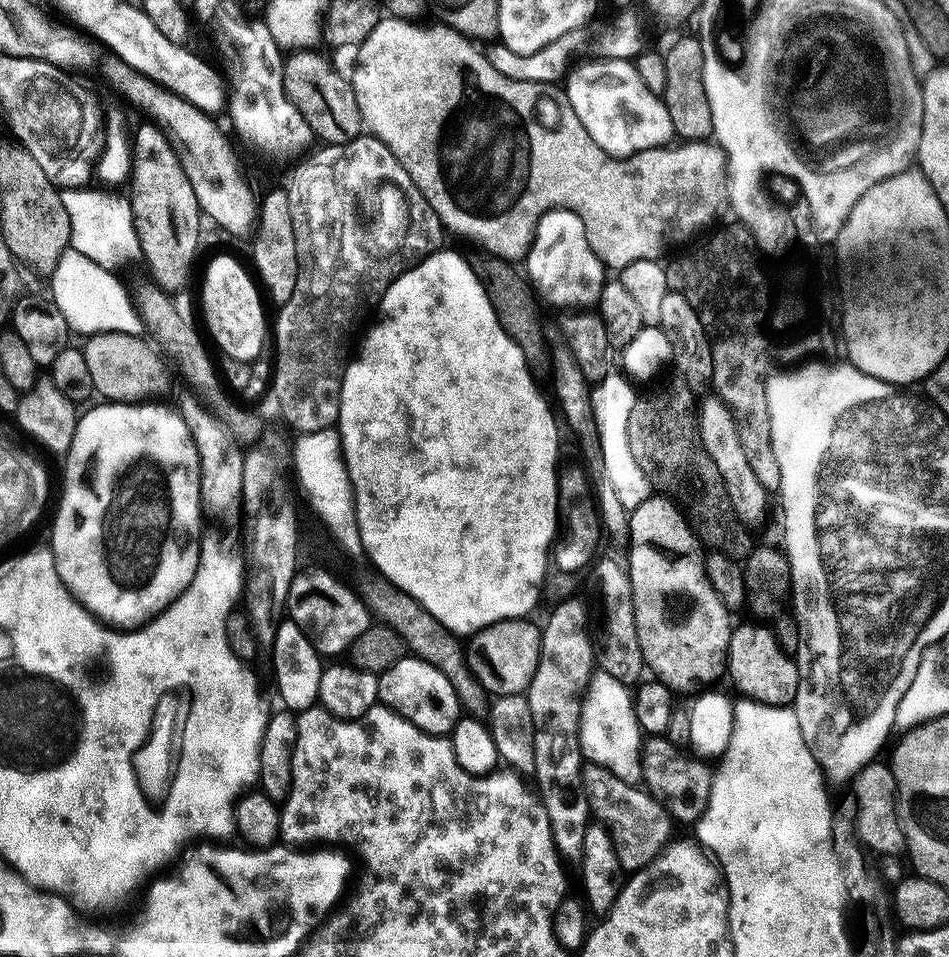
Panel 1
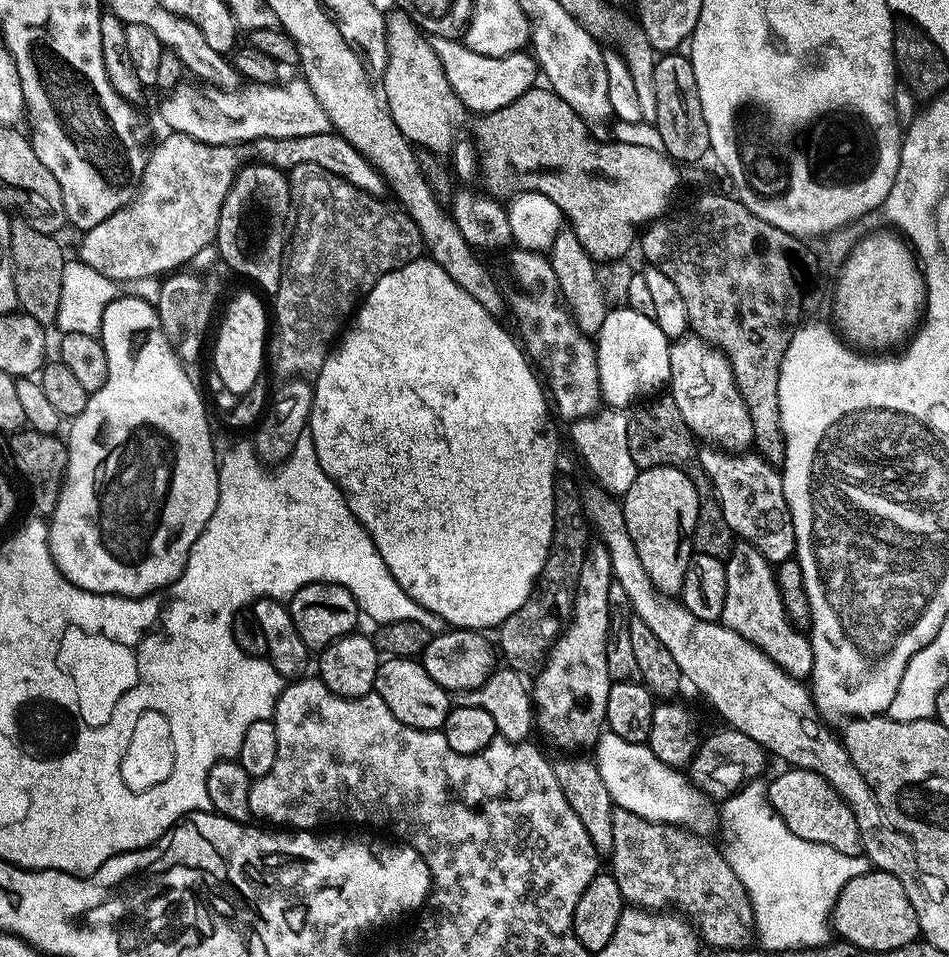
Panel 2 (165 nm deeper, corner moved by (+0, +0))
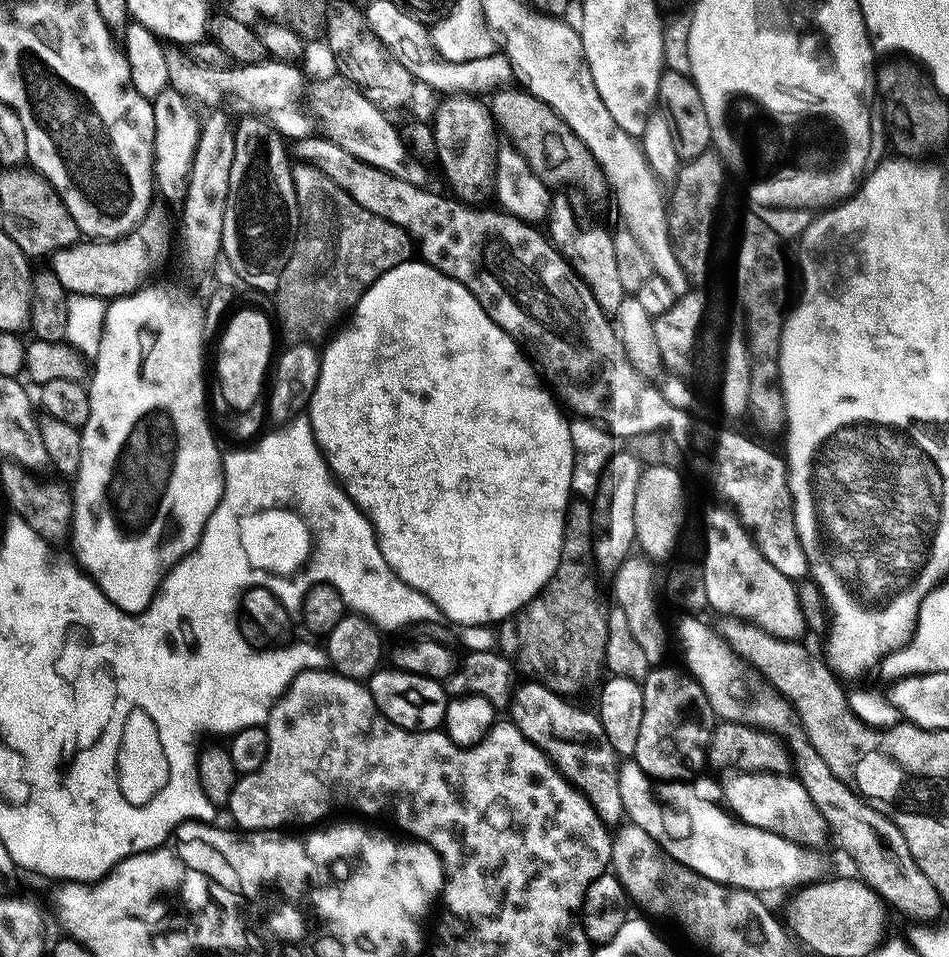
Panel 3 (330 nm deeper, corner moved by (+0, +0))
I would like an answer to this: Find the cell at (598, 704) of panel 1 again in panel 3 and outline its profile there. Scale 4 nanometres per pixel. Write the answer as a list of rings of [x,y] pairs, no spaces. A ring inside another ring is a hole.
[[[624,762],[620,766],[620,789],[625,817],[646,830],[671,860],[728,888],[765,894],[783,888],[796,890],[829,875],[823,854],[816,852],[820,850],[787,840],[776,832],[740,823],[719,803],[707,800],[692,782],[670,780],[666,786],[657,787],[636,763]]]

